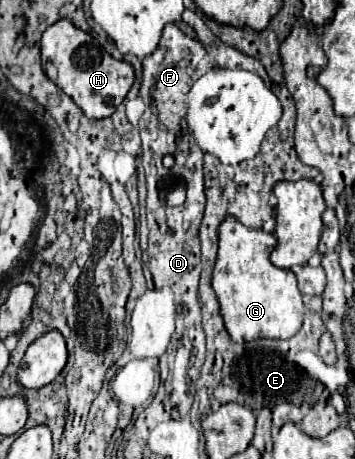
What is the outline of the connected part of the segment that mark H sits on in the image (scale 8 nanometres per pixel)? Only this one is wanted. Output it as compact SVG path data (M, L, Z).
M65 18L57 20L43 32L41 58L51 82L57 84L83 110L87 118L111 116L135 80L135 72L129 62L115 60L107 52L103 56L99 42Z

